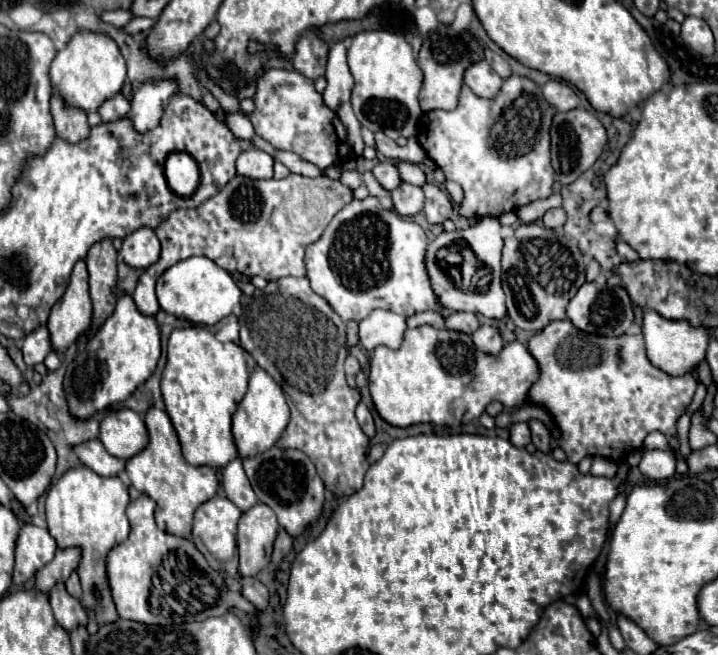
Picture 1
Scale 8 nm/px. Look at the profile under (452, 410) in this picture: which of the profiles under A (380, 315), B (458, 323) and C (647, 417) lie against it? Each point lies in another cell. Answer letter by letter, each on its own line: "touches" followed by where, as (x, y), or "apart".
A: touches (388, 346)
B: touches (457, 331)
C: touches (537, 364)

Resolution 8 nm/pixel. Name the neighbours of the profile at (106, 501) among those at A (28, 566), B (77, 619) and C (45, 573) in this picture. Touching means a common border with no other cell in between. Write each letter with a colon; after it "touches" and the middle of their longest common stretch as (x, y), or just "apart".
A: touches (51, 536)
B: touches (84, 608)
C: touches (73, 547)

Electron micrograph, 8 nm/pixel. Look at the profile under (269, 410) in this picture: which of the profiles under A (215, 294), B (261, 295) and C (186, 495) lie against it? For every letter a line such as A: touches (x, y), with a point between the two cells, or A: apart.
A: apart
B: touches (275, 382)
C: apart

